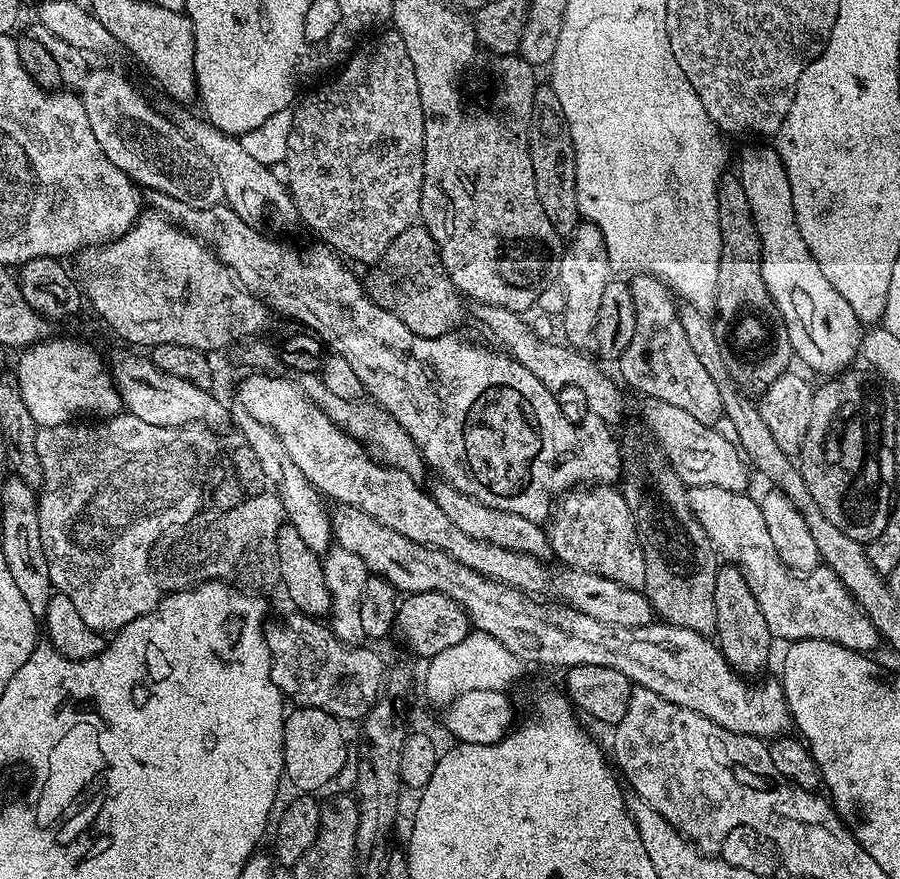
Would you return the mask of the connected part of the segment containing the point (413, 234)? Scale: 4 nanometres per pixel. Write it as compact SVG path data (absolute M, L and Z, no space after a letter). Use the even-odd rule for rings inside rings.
M417 222L411 224L382 254L382 258L376 261L375 265L367 269L368 277L363 277L362 283L364 291L375 302L380 304L382 310L390 310L394 318L406 322L414 334L422 338L438 338L439 336L449 335L460 324L460 319L464 316L465 297L452 285L452 280L448 277L448 272L440 260L440 251L434 242L431 234L424 229L423 223Z

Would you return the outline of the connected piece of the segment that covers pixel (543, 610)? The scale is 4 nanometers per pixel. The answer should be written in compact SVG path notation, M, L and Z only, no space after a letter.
M336 504L330 515L335 543L350 550L350 554L358 554L371 575L390 582L400 594L446 594L446 598L464 608L475 631L498 638L498 642L525 665L545 664L561 670L574 666L610 666L610 670L626 674L633 685L654 690L654 694L686 710L694 710L734 734L775 738L793 727L784 686L779 679L753 682L741 676L728 665L709 637L694 630L663 622L637 628L610 626L610 622L598 622L598 618L590 618L573 608L545 602L486 578L470 570L470 566L462 566L462 562L450 558L450 554L410 542L410 538L398 534L398 530L382 526L378 518L370 518L370 514L349 504Z

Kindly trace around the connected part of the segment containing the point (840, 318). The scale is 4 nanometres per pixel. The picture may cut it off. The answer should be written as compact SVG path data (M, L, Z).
M752 143L756 144L748 144L740 152L738 175L758 230L762 282L766 282L766 290L770 290L770 298L774 298L784 320L795 359L816 372L839 374L851 365L848 363L852 359L857 359L862 339L861 322L854 310L850 310L850 302L826 282L822 266L818 266L798 230L792 187L782 158L771 143Z

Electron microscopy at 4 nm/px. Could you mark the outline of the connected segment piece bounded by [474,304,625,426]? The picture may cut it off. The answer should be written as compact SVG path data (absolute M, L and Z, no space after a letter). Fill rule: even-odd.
M476 304L474 310L476 310L477 318L488 327L489 334L501 344L499 347L513 360L526 366L526 370L530 370L530 374L534 374L538 382L542 382L547 388L553 390L577 388L581 398L584 399L585 406L588 407L587 411L593 416L602 418L609 426L615 425L615 420L623 418L625 389L616 388L617 381L604 376L603 370L595 364L597 361L591 355L590 357L584 356L588 354L573 350L563 343L554 344L555 342L551 339L540 339L532 332L529 321L521 313L489 304Z

